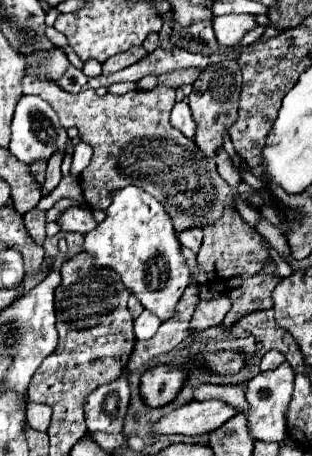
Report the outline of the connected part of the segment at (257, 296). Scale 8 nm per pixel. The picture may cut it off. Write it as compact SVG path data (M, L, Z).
M257 273L251 279L247 279L247 283L241 283L239 287L231 289L231 303L233 305L221 323L223 329L231 329L231 325L235 325L241 317L245 317L253 311L271 309L273 307L271 291L275 289L277 283L279 283L279 277Z

